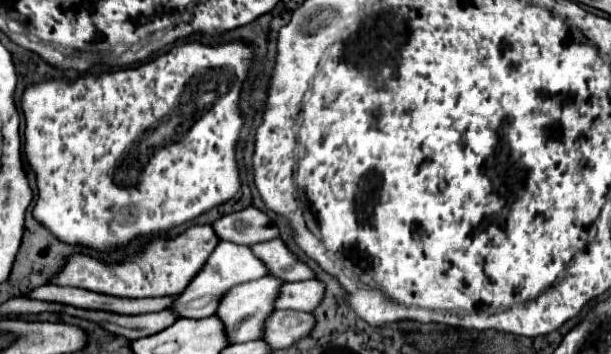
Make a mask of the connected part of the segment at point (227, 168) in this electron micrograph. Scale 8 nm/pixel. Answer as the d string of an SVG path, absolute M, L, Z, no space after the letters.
M185 43L185 45L173 47L169 53L159 55L157 59L141 67L135 67L135 69L123 69L117 73L103 73L103 75L87 75L73 85L69 85L67 81L47 81L47 83L27 87L21 97L21 107L25 113L25 125L27 125L25 127L25 157L37 175L37 189L39 189L39 199L33 209L35 219L43 223L45 227L49 227L61 241L67 241L71 245L91 247L97 251L109 251L113 247L129 243L137 235L157 235L179 223L191 221L197 215L209 211L211 207L231 199L239 191L239 173L235 169L233 149L235 149L235 141L243 125L243 119L239 117L237 101L239 101L243 77L247 75L251 55L253 51L245 47L243 43L227 43L227 45L217 45L217 47L203 45L203 43Z

